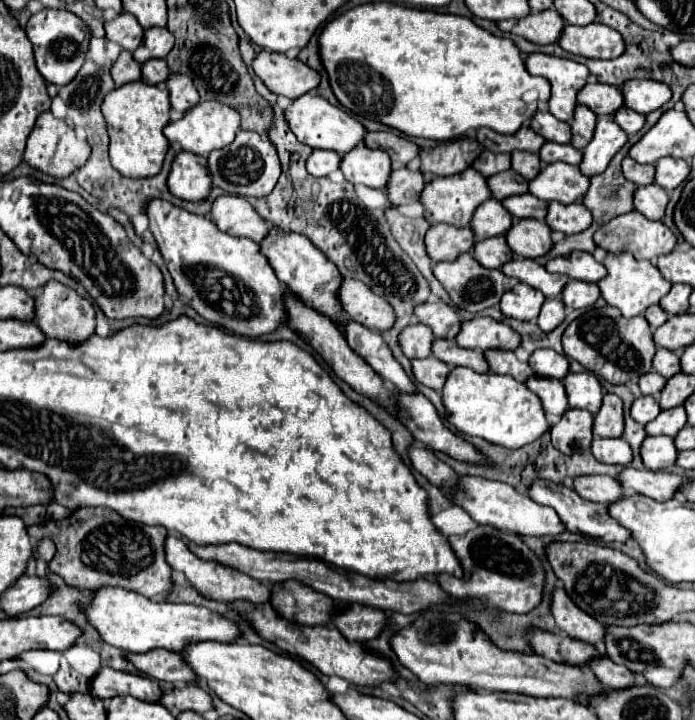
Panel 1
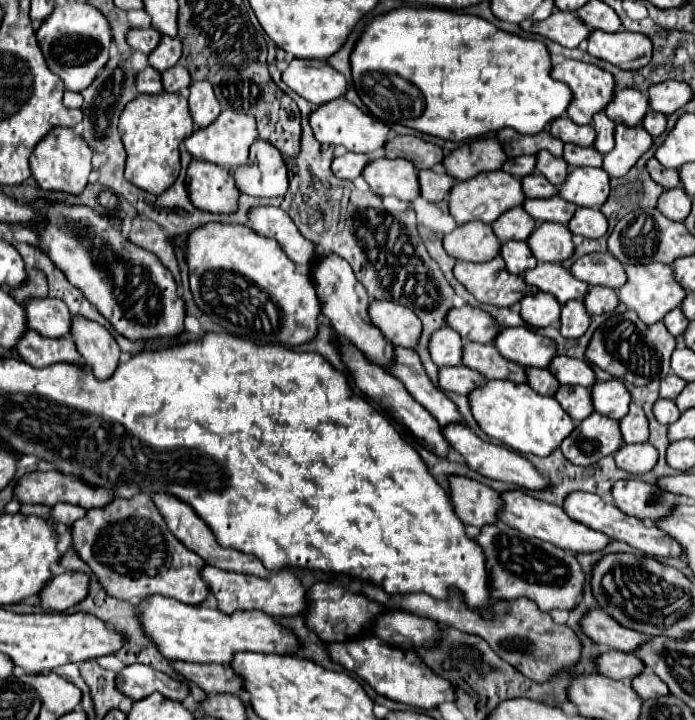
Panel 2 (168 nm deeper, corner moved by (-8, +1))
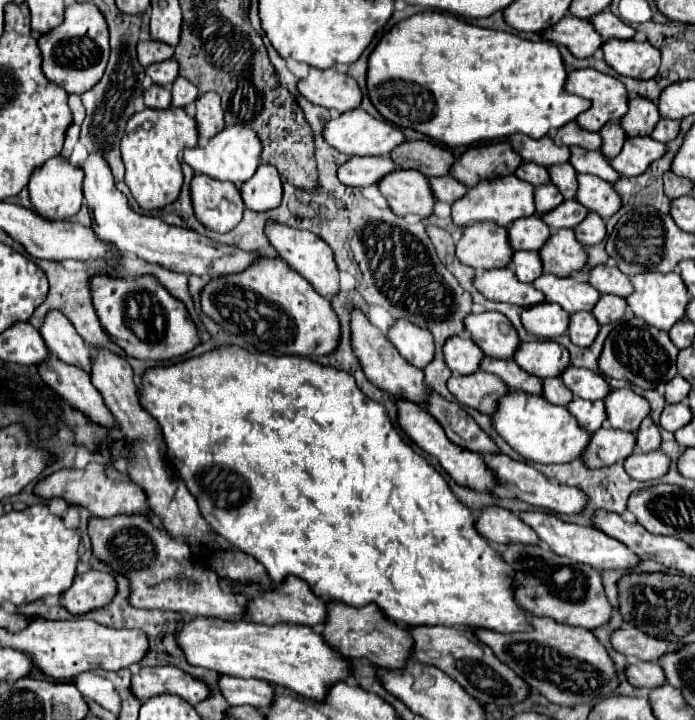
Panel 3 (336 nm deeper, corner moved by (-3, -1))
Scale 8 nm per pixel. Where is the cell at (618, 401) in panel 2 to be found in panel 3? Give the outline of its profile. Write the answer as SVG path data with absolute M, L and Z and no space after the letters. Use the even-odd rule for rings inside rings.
M629 388L613 390L605 398L605 406L607 406L609 424L613 428L627 430L627 432L637 432L641 426L641 420L649 416L649 410L651 410L649 402Z

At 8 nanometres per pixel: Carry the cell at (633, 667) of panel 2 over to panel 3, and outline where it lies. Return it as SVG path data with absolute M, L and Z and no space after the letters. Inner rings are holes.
M633 662L625 676L633 686L643 686L643 688L659 688L667 682L665 672L659 662Z

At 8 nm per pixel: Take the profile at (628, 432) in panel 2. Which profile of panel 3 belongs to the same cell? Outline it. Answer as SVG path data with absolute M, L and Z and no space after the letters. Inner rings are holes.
M645 418L643 426L639 428L637 448L641 452L653 452L653 450L661 448L661 434L659 434L659 428L653 424L651 418Z

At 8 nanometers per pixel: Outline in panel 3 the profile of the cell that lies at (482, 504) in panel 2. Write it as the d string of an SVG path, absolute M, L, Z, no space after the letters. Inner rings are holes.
M487 508L477 518L477 530L493 546L505 548L507 544L539 544L539 536L513 512L503 508Z

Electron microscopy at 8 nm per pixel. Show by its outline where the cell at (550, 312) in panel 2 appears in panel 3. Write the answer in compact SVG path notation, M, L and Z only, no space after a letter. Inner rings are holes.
M543 302L533 308L525 308L521 312L521 318L525 330L543 340L557 338L565 334L569 328L569 314L561 306L549 302Z

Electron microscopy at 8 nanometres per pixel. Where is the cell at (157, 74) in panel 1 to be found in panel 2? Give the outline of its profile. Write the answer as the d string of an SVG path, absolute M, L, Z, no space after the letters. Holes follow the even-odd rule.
M180 64L168 68L162 72L162 84L164 84L164 92L180 92L182 88L188 88L190 84L190 76L188 70Z

